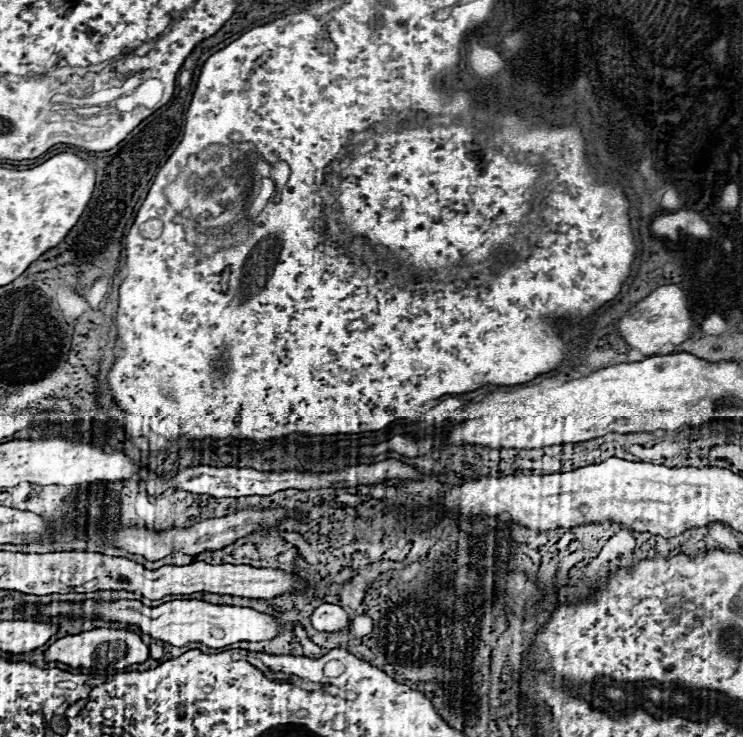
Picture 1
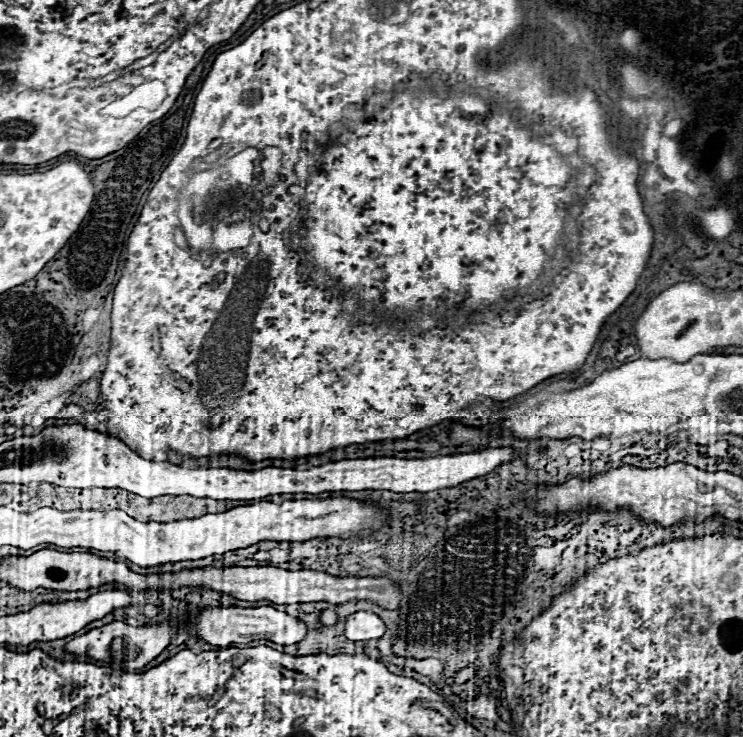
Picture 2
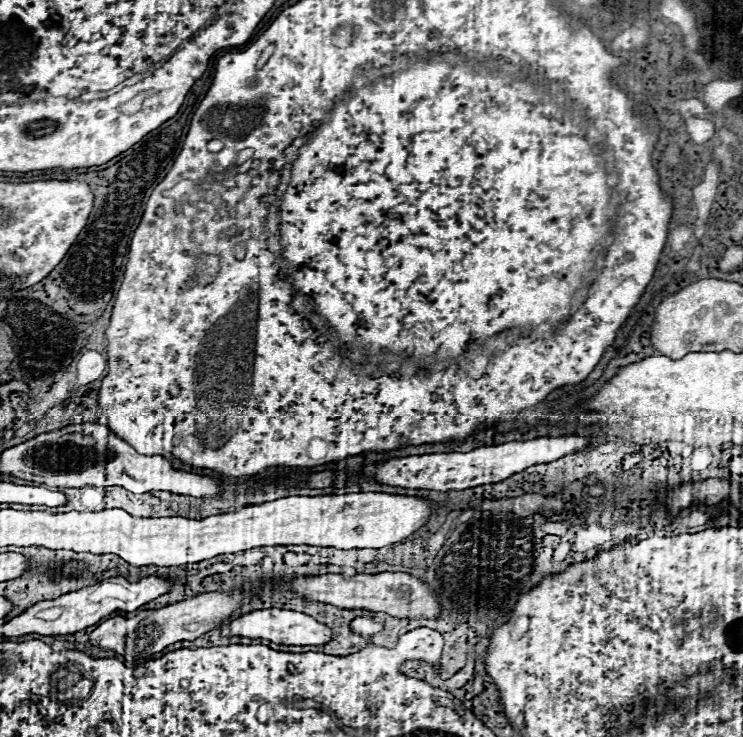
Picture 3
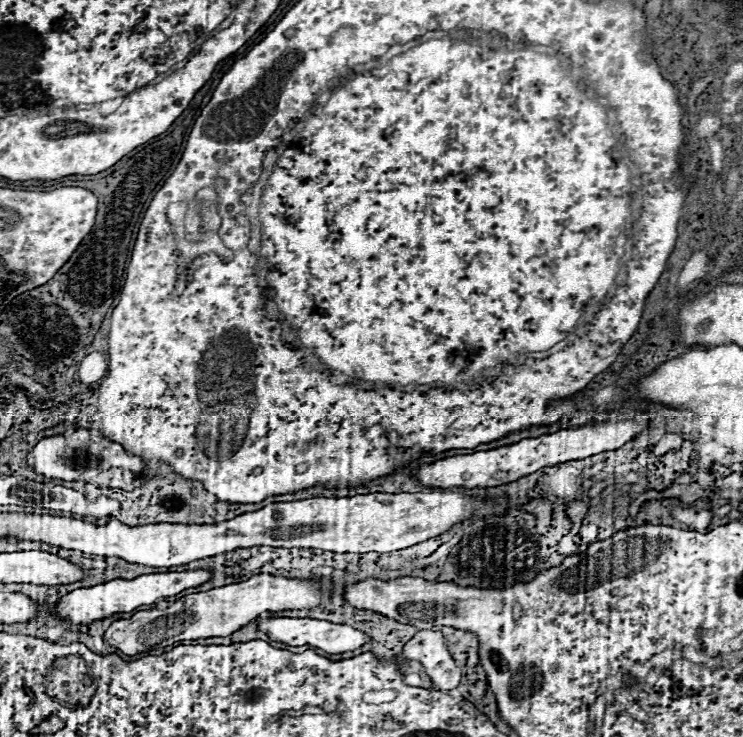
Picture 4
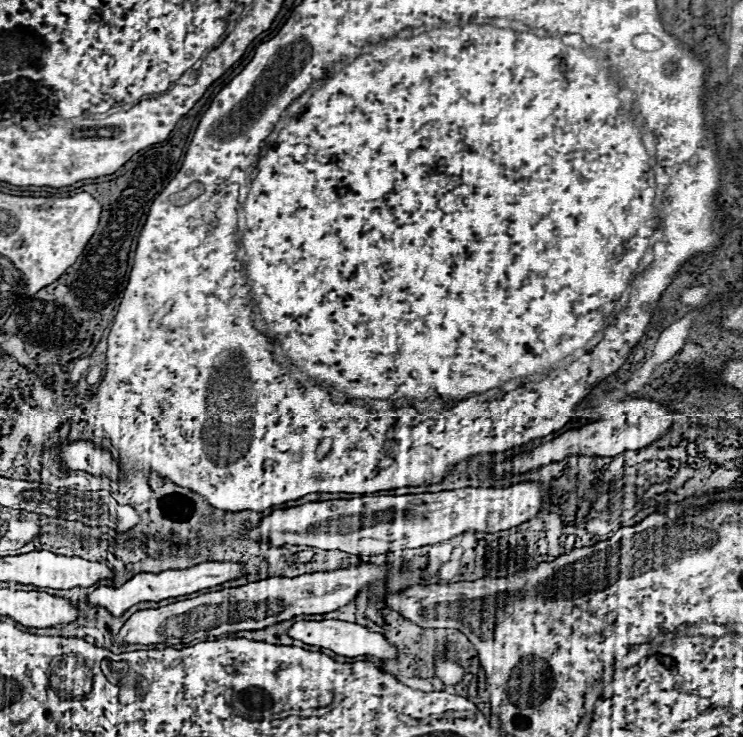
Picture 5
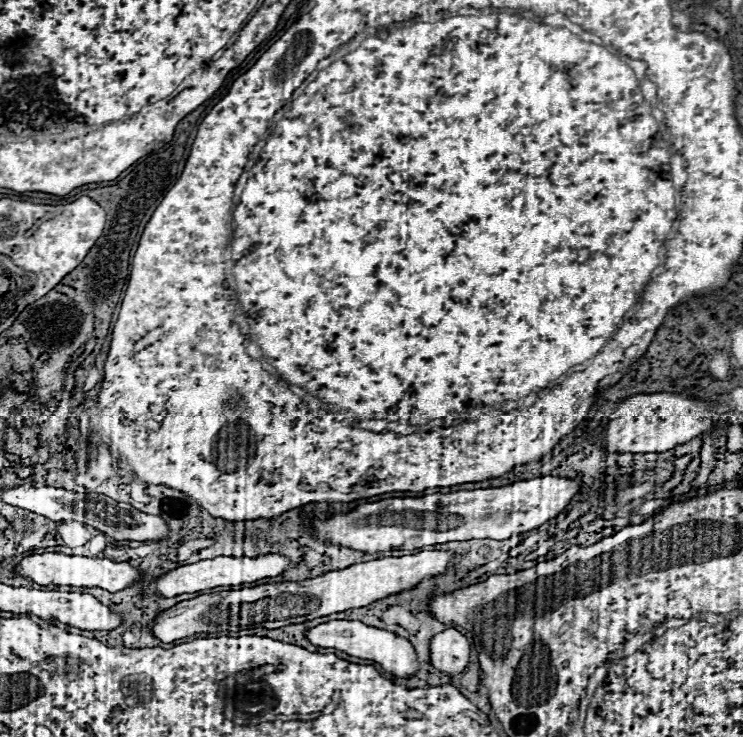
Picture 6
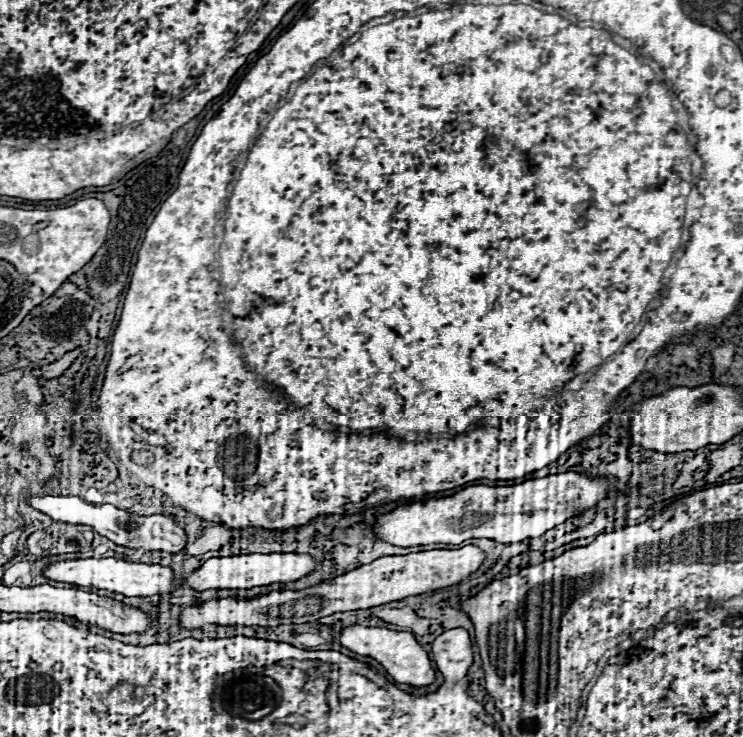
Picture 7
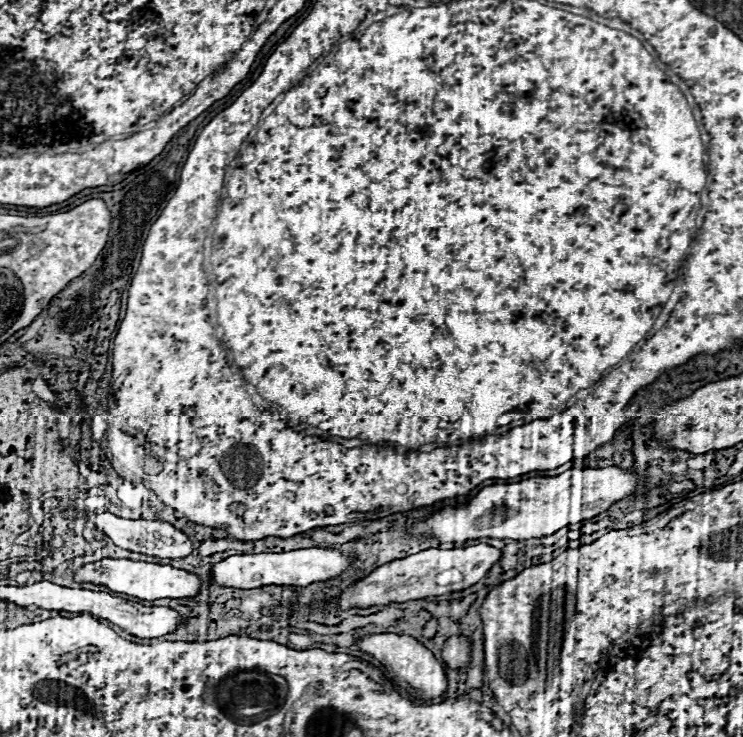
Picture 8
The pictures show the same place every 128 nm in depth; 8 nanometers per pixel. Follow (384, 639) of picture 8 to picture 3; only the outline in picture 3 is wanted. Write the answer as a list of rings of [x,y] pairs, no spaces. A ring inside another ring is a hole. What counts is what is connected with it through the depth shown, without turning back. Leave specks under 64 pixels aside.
[[[266,608],[266,610],[254,610],[240,618],[234,618],[220,626],[220,636],[242,636],[242,638],[264,638],[274,644],[284,646],[322,646],[332,638],[332,630],[320,622],[316,622],[312,616],[306,616],[302,612],[294,610],[282,610],[282,608]]]

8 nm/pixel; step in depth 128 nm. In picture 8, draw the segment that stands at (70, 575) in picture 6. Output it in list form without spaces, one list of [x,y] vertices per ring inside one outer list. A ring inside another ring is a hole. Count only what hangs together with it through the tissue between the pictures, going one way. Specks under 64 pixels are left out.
[[[104,558],[104,560],[96,560],[90,564],[84,564],[82,568],[74,570],[72,580],[78,584],[100,584],[110,588],[112,592],[120,592],[120,594],[128,594],[128,596],[136,596],[140,600],[158,600],[158,598],[188,598],[188,596],[196,596],[200,586],[204,584],[198,576],[186,572],[186,570],[178,570],[172,566],[164,566],[164,564],[154,564],[154,562],[140,562],[140,560],[128,560],[128,558]]]

